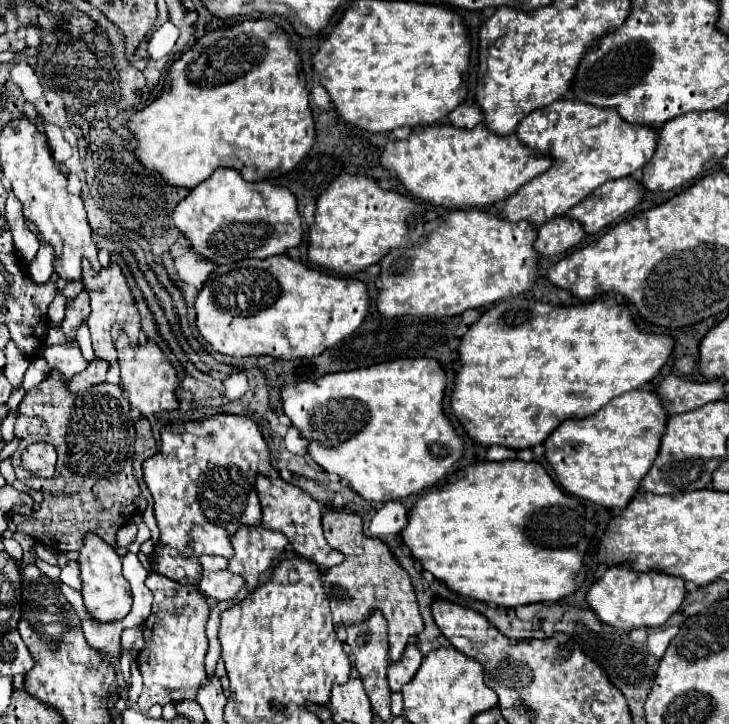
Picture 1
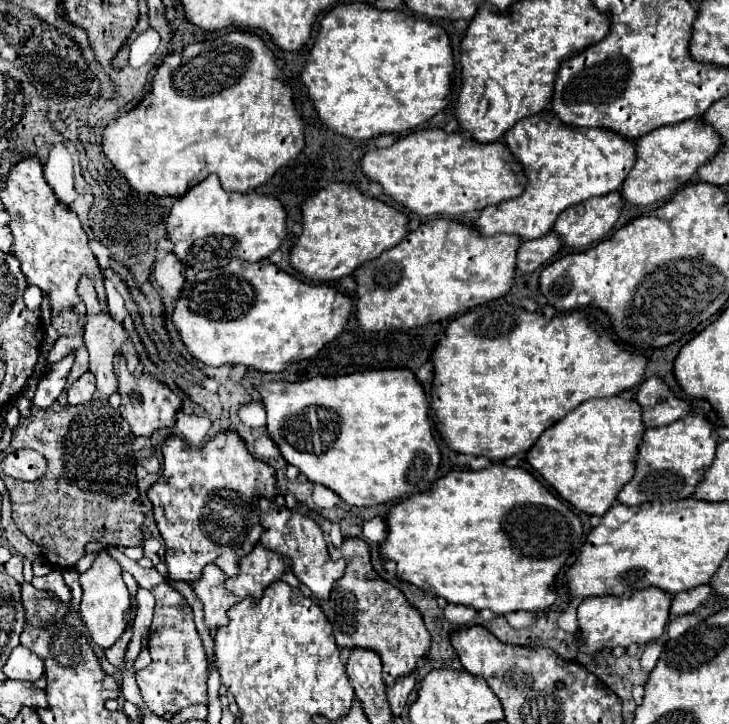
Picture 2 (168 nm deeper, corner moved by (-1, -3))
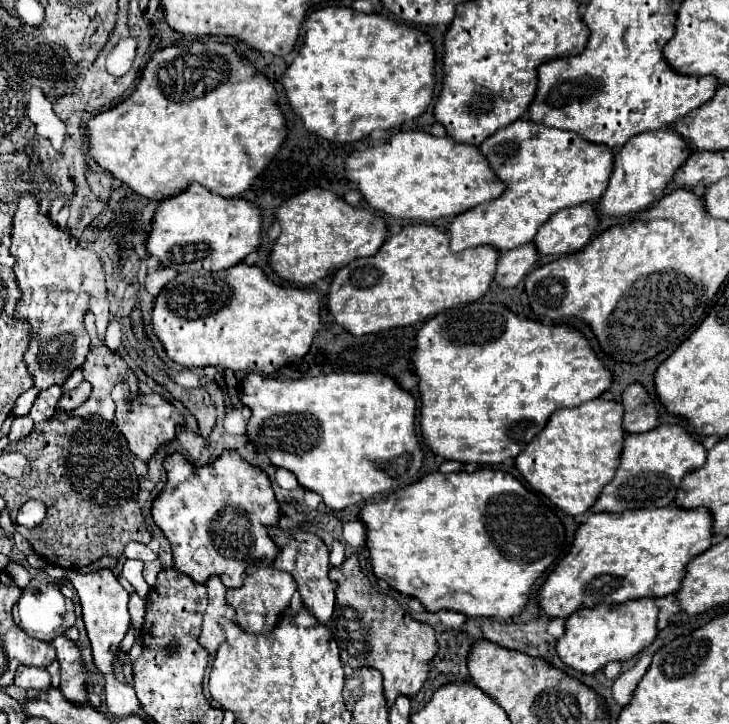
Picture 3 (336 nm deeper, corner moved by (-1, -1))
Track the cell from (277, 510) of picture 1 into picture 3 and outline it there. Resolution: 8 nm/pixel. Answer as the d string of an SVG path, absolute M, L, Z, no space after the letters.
M273 526L269 530L269 536L279 548L279 554L273 562L273 568L283 570L295 578L303 606L319 620L319 624L327 624L329 618L333 616L333 610L335 610L335 594L333 594L335 584L327 576L327 572L329 572L327 546L323 544L321 538L317 538L315 534L307 534L303 530L281 530L279 526Z

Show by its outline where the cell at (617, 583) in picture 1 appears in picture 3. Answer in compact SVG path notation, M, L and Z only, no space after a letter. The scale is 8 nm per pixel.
M655 598L631 600L615 606L583 608L571 614L565 622L565 634L557 640L557 656L565 666L583 674L593 674L605 668L607 662L625 662L647 648L657 636L657 606Z

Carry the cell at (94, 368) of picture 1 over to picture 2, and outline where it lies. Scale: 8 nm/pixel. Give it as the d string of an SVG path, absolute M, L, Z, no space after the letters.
M85 372L77 382L71 384L71 388L67 390L69 394L69 404L77 406L83 402L89 402L95 394L95 376L91 376L91 372Z

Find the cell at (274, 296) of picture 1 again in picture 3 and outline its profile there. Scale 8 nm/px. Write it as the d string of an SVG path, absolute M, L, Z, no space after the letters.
M245 262L219 272L183 272L169 280L155 298L151 328L167 356L185 368L217 366L223 370L273 374L279 366L297 362L309 352L319 330L319 296L315 290L277 286L267 280L261 268L247 266Z

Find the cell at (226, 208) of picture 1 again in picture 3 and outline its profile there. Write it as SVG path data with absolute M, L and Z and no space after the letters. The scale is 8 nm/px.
M195 182L187 190L179 192L177 196L165 198L159 204L159 208L153 214L151 232L145 240L145 246L147 252L161 262L161 266L173 268L177 272L195 272L195 270L225 270L227 266L235 266L259 246L259 240L261 240L261 214L251 202L243 198L219 198Z

